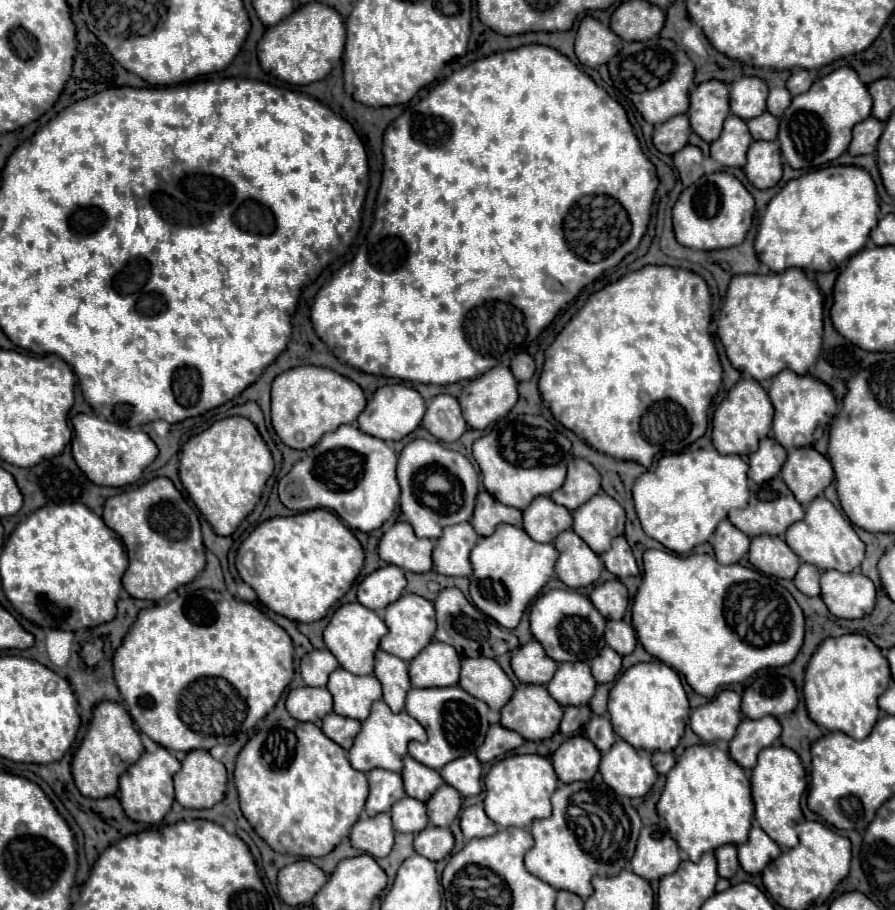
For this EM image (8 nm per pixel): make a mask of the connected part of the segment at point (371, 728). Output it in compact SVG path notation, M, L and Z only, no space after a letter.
M377 700L373 704L371 716L363 722L359 734L355 736L355 742L349 750L349 762L359 772L369 772L373 768L385 768L391 772L401 772L401 768L403 768L401 758L407 754L407 744L411 740L417 740L417 742L427 740L423 726L415 718L411 718L405 710L399 714L393 714L383 700Z

